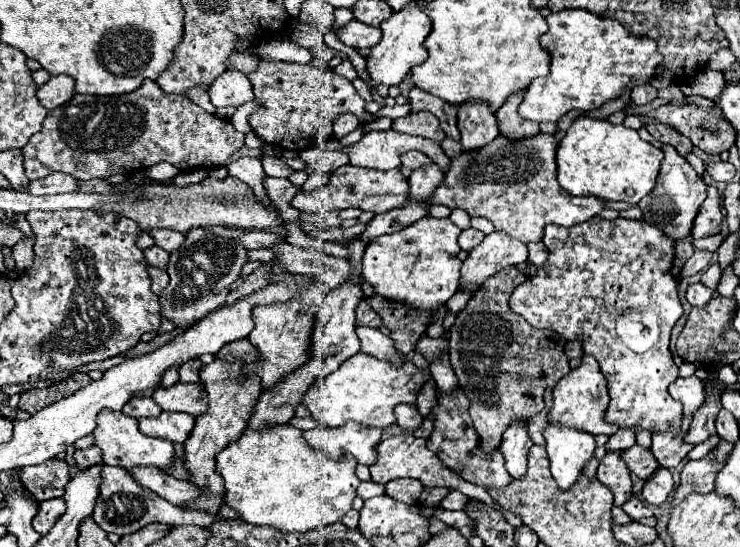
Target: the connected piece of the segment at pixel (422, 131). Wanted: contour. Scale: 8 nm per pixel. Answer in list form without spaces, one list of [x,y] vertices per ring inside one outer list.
[[[416,112],[404,118],[396,118],[392,124],[392,130],[414,134],[414,136],[424,136],[438,144],[442,144],[442,140],[446,138],[444,130],[438,124],[438,118],[432,112]]]

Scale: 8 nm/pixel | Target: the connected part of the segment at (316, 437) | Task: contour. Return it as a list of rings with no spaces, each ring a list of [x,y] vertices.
[[[346,422],[338,428],[320,426],[304,432],[304,440],[320,450],[332,460],[344,460],[346,454],[352,454],[362,464],[372,464],[376,460],[376,444],[380,442],[380,428],[366,428],[356,422]]]

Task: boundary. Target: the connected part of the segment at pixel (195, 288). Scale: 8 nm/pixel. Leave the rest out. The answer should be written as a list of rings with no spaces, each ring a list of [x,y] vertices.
[[[192,228],[186,232],[186,240],[180,250],[170,254],[168,260],[168,276],[170,282],[160,294],[160,316],[170,320],[176,328],[188,328],[192,322],[204,318],[204,314],[220,308],[226,302],[228,288],[232,282],[240,278],[240,270],[248,260],[248,252],[238,246],[232,238],[214,236],[202,228]]]

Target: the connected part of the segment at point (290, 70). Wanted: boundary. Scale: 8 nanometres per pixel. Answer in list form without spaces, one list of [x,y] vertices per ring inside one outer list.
[[[260,60],[258,70],[248,74],[260,108],[248,118],[252,130],[266,144],[282,150],[304,150],[310,146],[322,146],[332,138],[334,120],[340,114],[356,114],[360,122],[376,120],[374,114],[364,112],[366,102],[356,94],[350,80],[340,78],[334,70],[320,70],[316,66],[300,66],[288,62]]]

